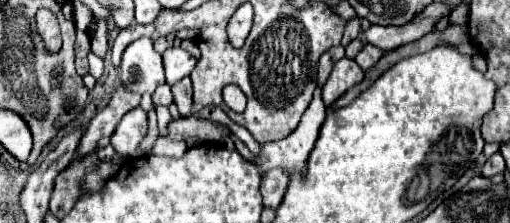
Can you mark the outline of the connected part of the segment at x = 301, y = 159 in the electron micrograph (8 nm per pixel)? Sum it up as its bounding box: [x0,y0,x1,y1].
[256,88,326,176]

